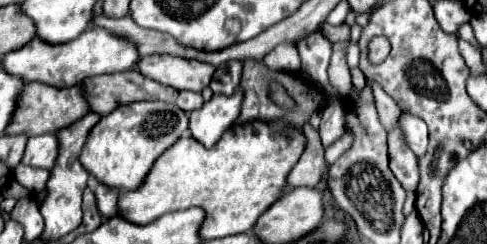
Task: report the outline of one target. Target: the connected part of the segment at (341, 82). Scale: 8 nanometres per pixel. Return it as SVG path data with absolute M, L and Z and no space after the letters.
M347 42L335 44L331 64L329 64L329 84L333 84L333 88L337 88L339 94L345 94L351 90L351 74L349 74L349 66L343 54L345 48L347 48Z

